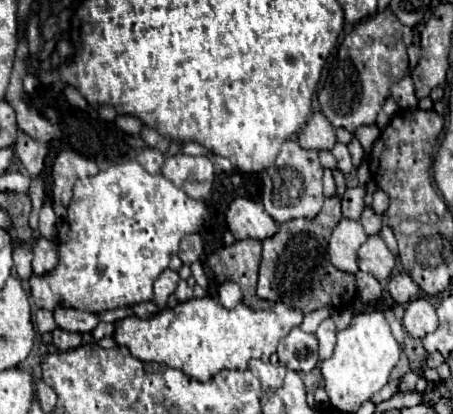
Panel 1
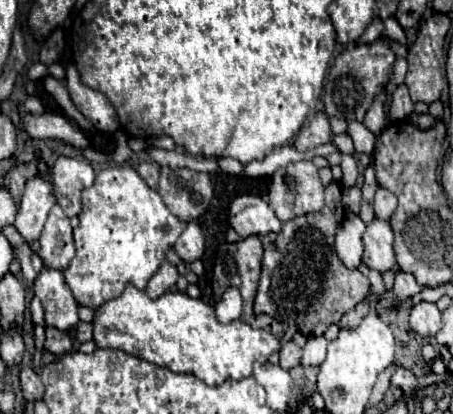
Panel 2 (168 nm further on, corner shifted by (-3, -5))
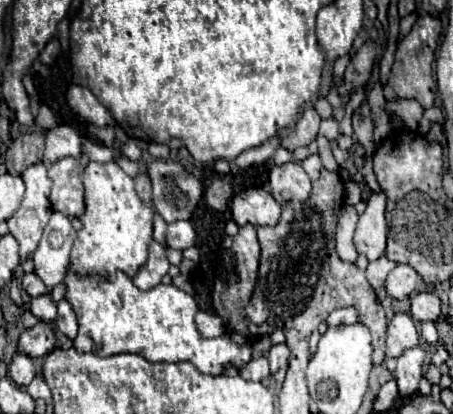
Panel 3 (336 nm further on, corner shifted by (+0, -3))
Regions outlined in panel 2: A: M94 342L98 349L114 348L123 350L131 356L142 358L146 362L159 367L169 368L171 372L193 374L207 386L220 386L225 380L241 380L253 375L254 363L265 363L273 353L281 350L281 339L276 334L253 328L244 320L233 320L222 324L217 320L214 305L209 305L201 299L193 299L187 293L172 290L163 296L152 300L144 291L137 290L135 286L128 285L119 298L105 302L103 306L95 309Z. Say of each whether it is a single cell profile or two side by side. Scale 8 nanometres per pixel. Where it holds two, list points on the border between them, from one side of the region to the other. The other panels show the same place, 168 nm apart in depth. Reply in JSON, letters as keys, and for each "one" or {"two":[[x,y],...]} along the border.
{"A":"one"}

